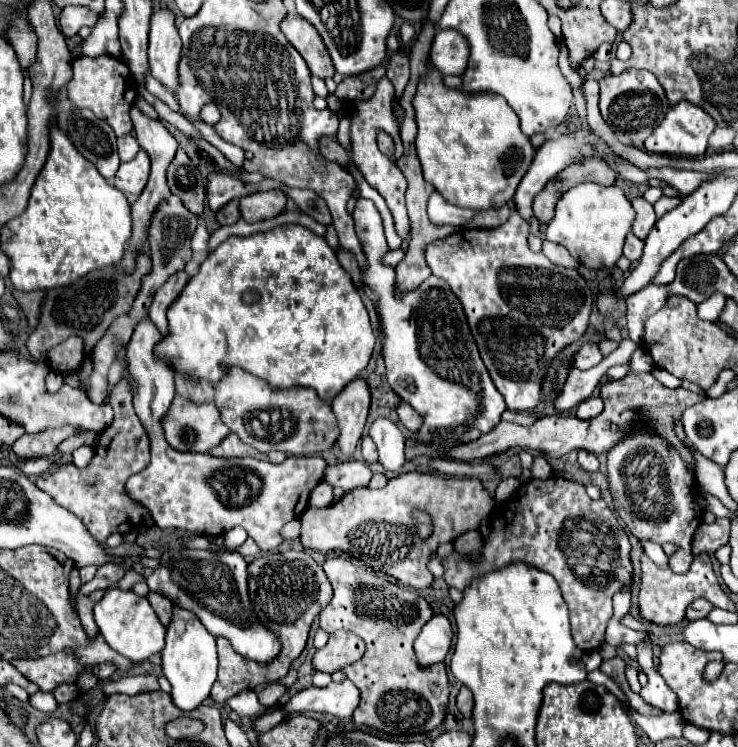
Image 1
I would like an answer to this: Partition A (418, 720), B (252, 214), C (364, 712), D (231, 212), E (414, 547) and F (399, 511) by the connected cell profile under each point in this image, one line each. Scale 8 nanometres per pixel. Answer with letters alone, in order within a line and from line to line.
A C
B
D
E F

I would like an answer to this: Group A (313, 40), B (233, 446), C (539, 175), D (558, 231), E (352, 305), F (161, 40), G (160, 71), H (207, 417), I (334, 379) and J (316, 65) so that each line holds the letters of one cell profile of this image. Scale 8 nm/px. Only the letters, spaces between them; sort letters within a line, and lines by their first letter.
A J
B
C
D
E I
F G
H

